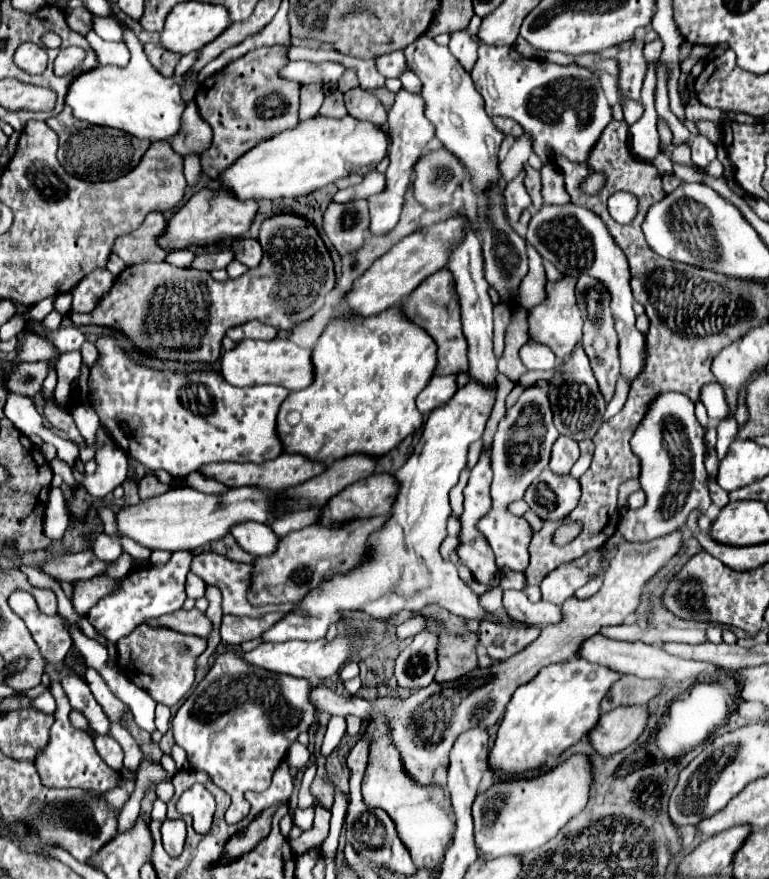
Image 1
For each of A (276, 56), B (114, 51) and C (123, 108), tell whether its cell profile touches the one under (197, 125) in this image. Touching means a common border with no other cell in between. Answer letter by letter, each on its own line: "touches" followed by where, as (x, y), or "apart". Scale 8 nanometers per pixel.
A: touches (206, 123)
B: apart
C: touches (181, 122)

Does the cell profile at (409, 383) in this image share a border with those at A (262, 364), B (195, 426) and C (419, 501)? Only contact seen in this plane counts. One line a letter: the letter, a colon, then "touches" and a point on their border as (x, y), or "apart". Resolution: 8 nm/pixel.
A: touches (313, 374)
B: touches (277, 419)
C: touches (422, 424)

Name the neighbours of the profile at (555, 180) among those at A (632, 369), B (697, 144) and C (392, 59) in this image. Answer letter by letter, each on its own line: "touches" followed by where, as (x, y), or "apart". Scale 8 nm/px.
A: touches (556, 204)
B: apart
C: apart

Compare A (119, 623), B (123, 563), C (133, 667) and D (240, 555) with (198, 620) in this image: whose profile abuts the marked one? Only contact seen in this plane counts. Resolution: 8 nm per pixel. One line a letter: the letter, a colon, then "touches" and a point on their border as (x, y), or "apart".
A: touches (164, 615)
B: apart
C: touches (176, 630)
D: apart

